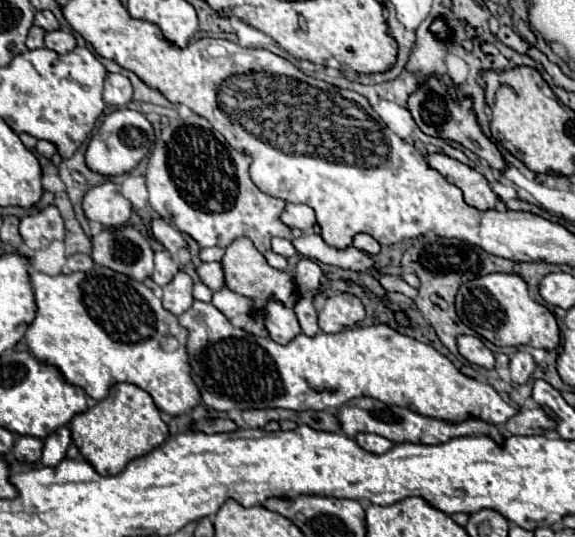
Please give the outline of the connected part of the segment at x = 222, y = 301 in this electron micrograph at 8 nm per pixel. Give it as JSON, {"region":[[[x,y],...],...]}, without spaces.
{"region":[[[223,288],[223,290],[213,294],[213,306],[217,310],[221,310],[231,320],[239,314],[247,314],[255,306],[255,300],[241,296],[241,294],[235,294],[229,288]]]}

